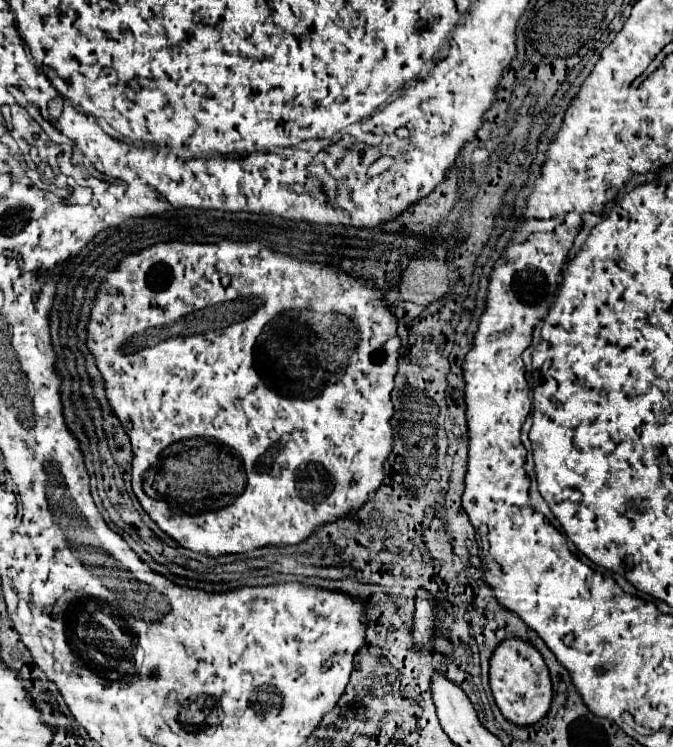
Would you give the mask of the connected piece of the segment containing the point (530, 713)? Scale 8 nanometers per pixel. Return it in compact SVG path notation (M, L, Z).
M520 637L504 639L494 649L490 657L490 689L502 715L516 725L536 723L542 715L546 715L552 701L550 671L540 651L530 641Z

